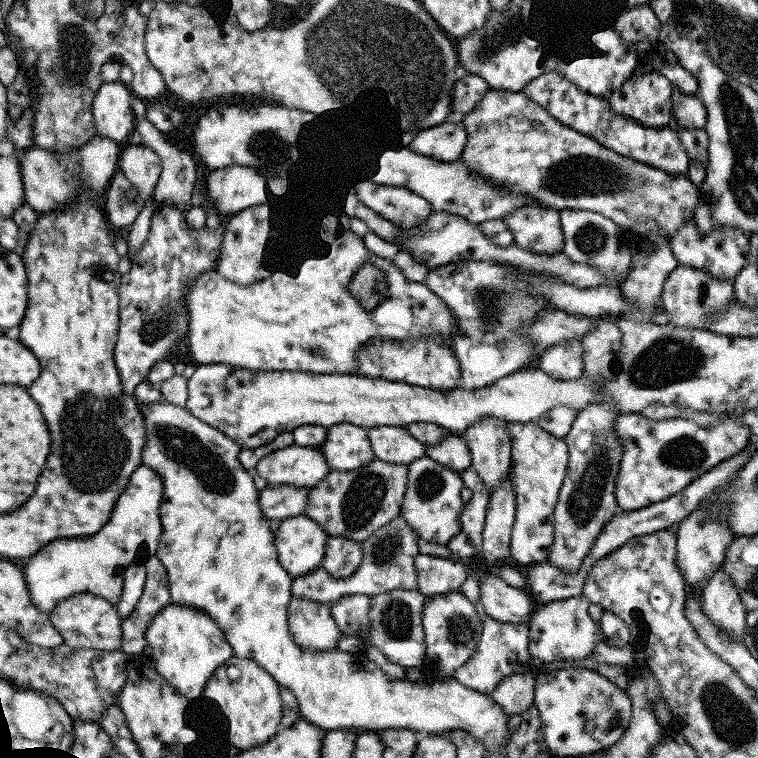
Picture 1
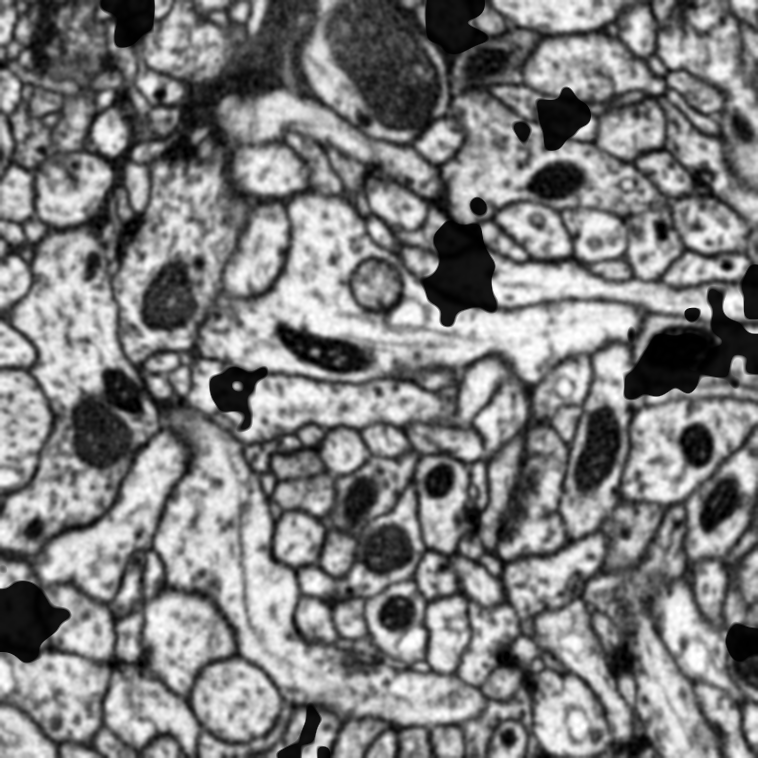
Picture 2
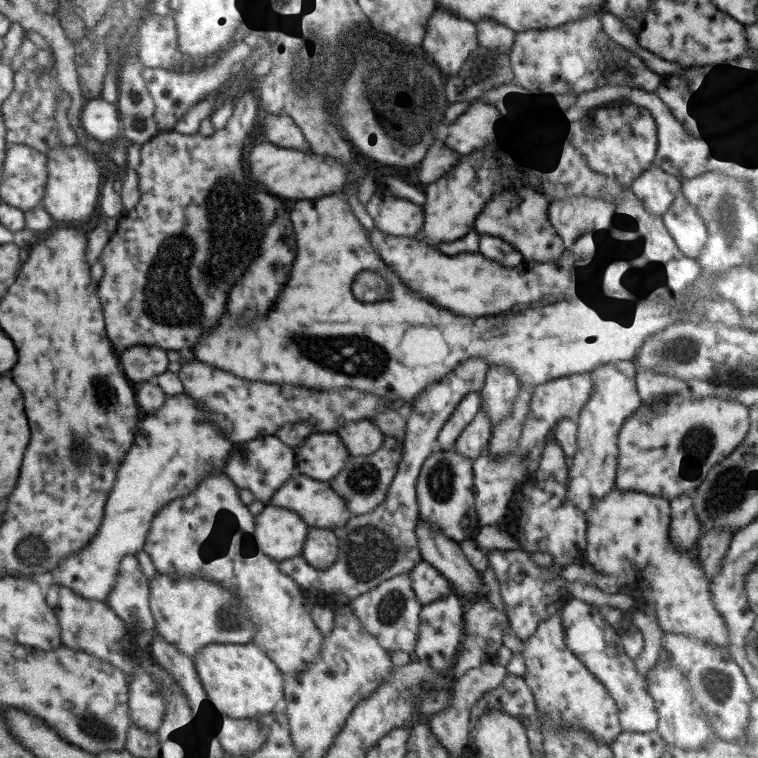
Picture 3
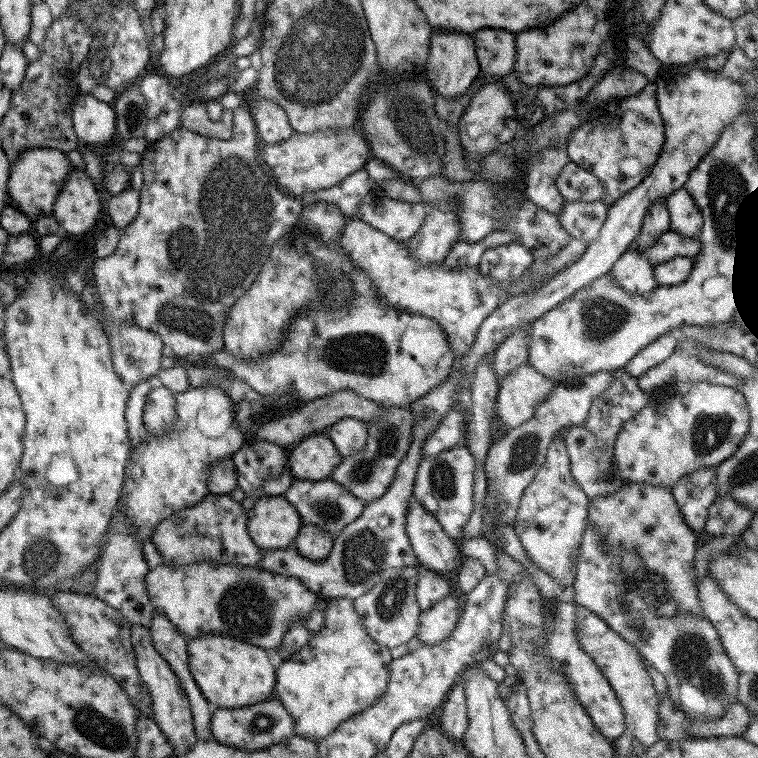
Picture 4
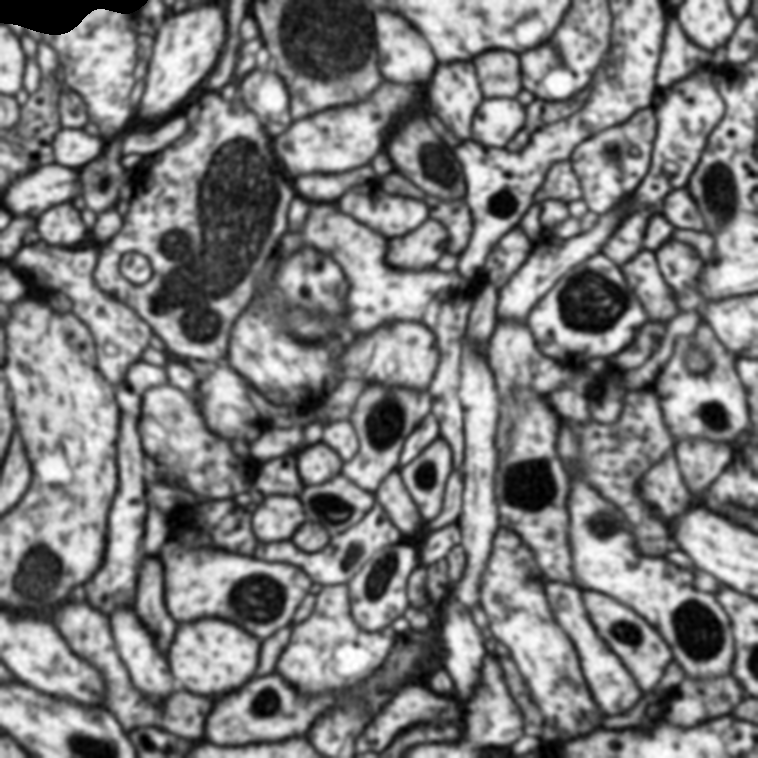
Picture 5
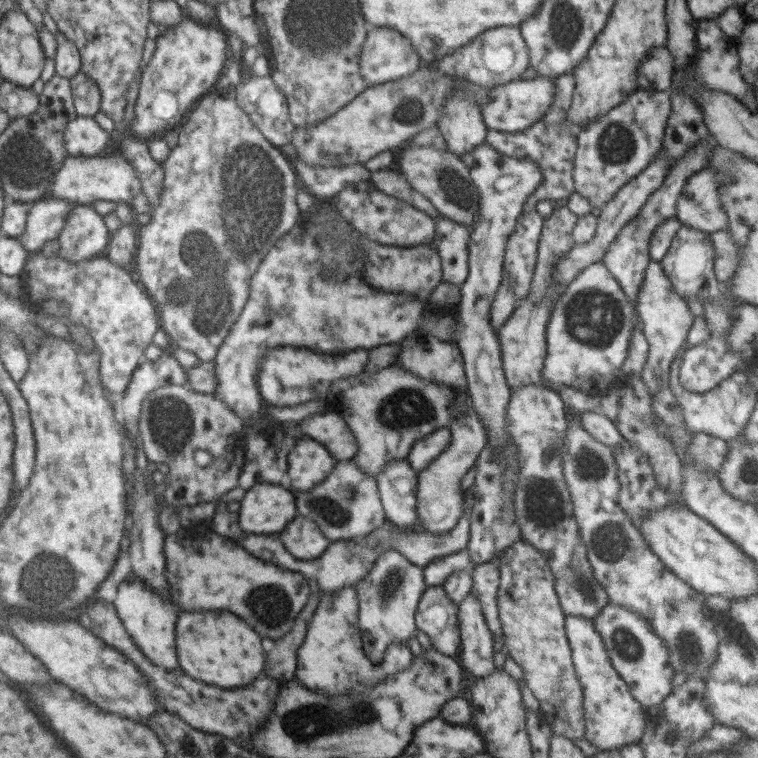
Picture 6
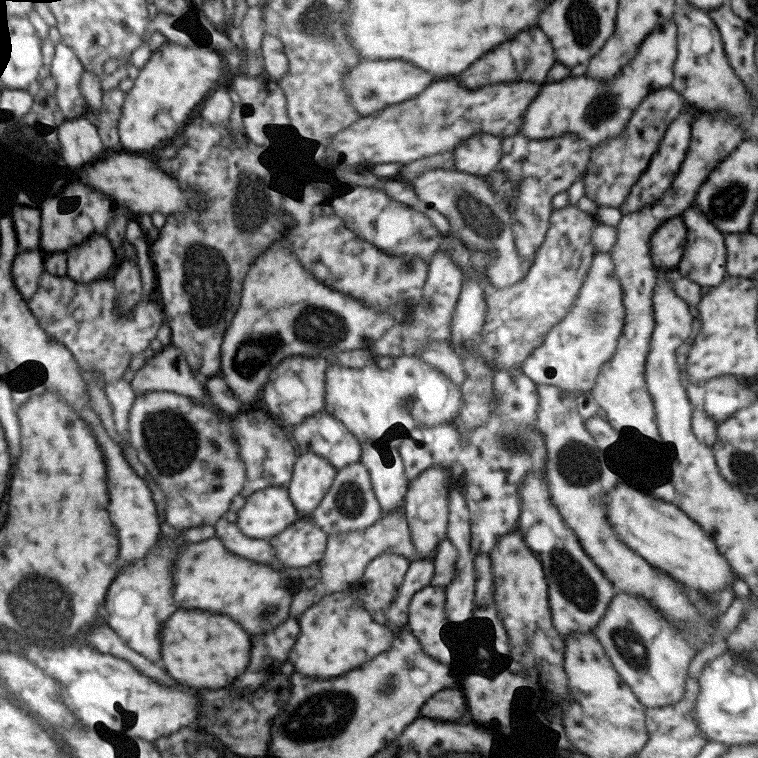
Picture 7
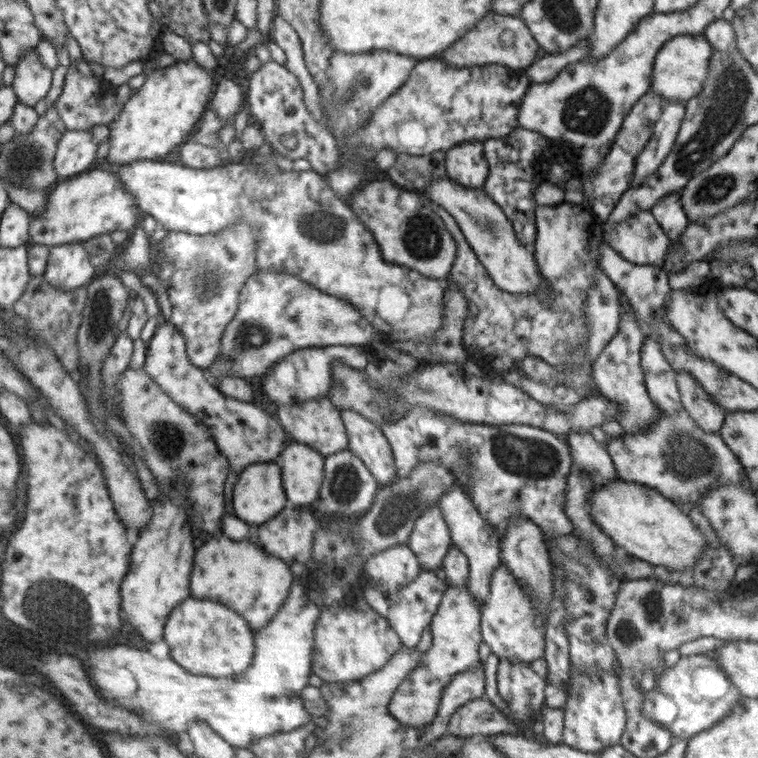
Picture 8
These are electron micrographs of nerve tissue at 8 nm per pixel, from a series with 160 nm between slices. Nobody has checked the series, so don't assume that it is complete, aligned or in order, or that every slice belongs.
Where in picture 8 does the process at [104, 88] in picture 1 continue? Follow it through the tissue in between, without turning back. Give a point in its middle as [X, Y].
[75, 151]

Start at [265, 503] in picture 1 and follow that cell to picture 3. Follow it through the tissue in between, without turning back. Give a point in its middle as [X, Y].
[314, 502]

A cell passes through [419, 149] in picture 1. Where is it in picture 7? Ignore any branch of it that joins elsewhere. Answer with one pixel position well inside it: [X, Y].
[567, 106]

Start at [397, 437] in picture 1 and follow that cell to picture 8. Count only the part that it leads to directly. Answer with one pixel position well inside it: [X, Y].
[318, 424]

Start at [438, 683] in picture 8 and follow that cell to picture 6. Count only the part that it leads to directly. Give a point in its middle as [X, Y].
[436, 615]

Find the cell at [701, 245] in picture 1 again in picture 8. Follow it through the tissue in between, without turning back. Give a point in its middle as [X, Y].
[747, 166]

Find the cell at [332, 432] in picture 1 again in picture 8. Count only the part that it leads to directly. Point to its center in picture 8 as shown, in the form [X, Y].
[301, 467]

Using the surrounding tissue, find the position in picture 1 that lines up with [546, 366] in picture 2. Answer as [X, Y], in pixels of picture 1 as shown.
[536, 367]

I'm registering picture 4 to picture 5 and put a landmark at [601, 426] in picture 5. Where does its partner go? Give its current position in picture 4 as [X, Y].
[610, 438]

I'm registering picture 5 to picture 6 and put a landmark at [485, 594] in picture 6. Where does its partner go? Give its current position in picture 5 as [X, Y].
[467, 574]

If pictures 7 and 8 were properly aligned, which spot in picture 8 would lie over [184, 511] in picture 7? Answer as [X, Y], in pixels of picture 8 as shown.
[184, 503]

